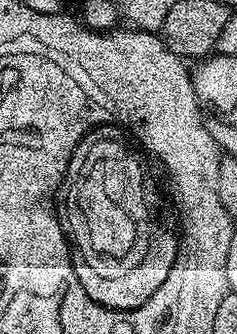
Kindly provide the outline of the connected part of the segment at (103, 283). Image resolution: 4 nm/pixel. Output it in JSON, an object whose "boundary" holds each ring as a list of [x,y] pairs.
{"boundary":[[[160,232],[157,236],[155,233],[148,241],[148,249],[142,258],[142,262],[138,266],[134,266],[134,270],[121,274],[117,280],[114,278],[102,278],[92,269],[90,262],[86,262],[82,250],[73,247],[70,252],[72,255],[70,256],[70,262],[74,266],[74,274],[78,274],[78,282],[82,282],[82,290],[86,290],[86,294],[94,302],[119,312],[129,312],[135,308],[151,305],[152,300],[164,292],[162,291],[164,283],[171,276],[173,279],[174,269],[182,256],[182,248],[178,243],[177,233],[173,232]]]}

